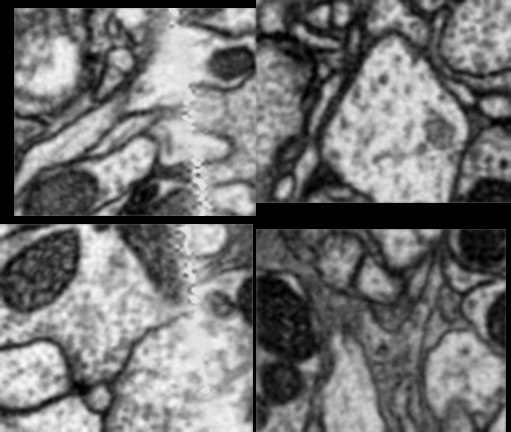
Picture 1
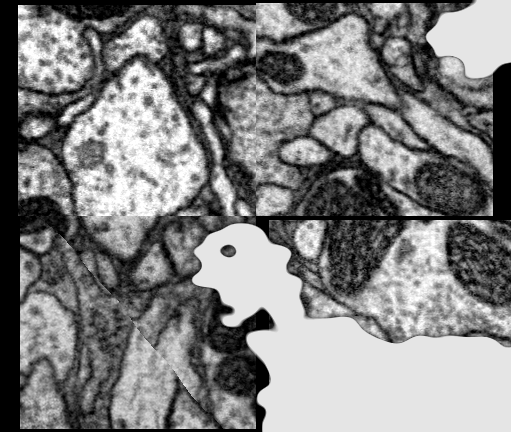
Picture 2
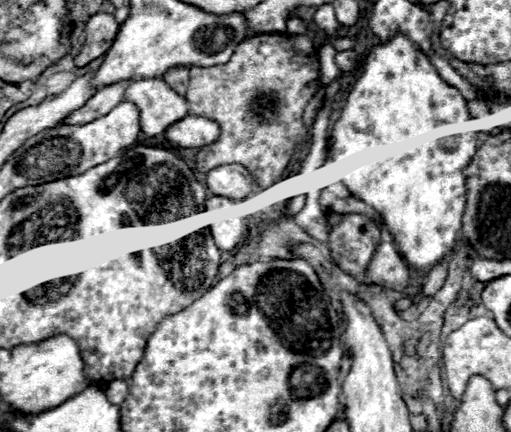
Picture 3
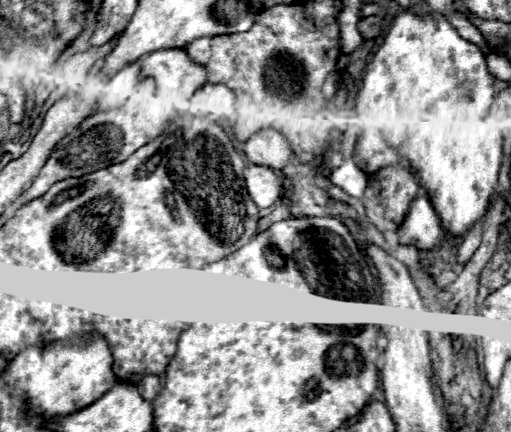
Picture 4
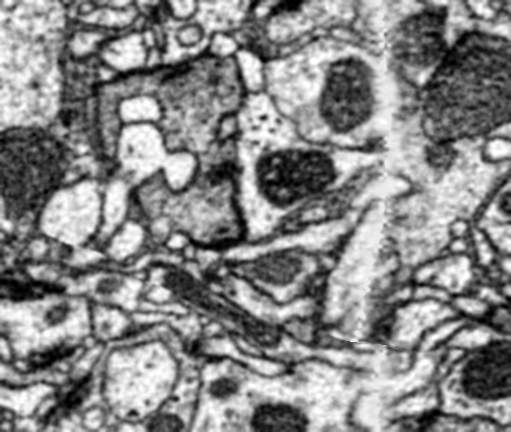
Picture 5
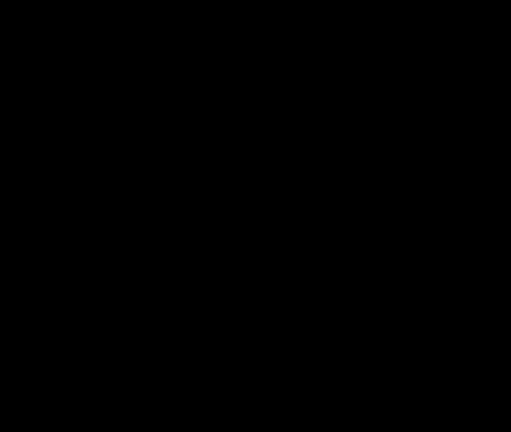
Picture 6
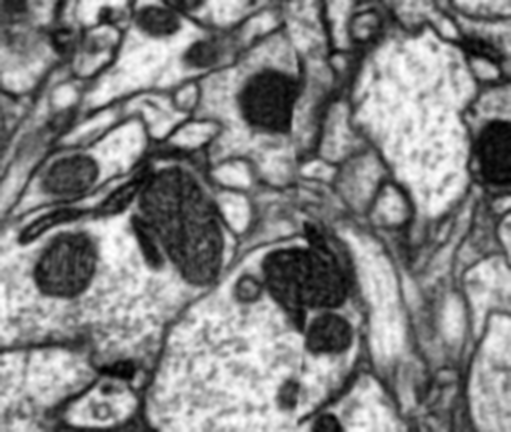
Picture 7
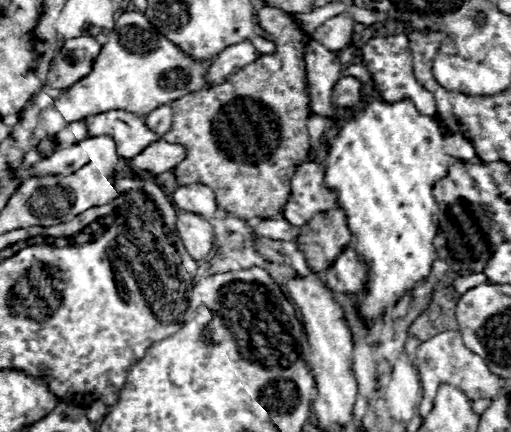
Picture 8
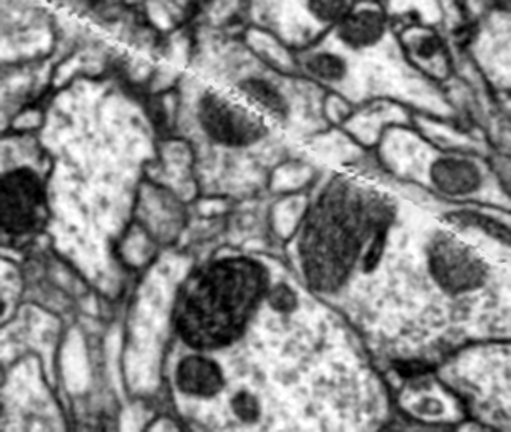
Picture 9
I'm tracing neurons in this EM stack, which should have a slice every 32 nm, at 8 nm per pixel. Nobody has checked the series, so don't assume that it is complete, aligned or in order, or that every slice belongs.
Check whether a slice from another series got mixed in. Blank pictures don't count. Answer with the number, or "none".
5

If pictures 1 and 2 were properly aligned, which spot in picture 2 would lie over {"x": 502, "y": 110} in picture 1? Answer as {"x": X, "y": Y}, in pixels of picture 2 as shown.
{"x": 29, "y": 129}

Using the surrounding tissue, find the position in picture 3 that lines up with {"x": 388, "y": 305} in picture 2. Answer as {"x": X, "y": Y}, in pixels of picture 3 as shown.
{"x": 149, "y": 302}

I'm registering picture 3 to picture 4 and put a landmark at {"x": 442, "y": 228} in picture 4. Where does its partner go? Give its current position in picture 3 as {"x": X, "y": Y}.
{"x": 406, "y": 268}

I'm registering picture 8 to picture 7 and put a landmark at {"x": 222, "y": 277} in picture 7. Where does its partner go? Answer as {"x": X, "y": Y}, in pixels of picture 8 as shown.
{"x": 191, "y": 317}

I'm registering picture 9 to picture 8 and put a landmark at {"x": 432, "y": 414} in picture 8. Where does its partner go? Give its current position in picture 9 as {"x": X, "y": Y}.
{"x": 45, "y": 387}

